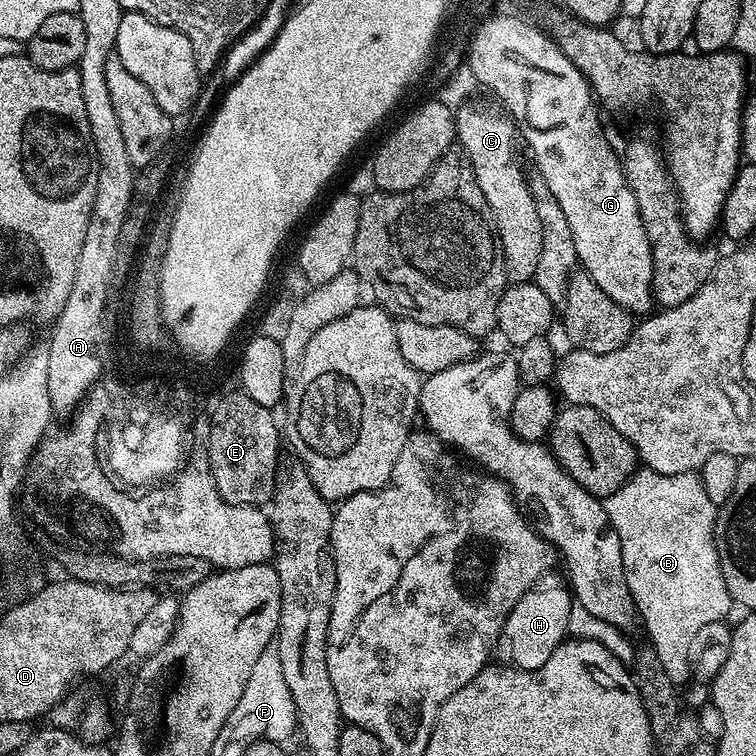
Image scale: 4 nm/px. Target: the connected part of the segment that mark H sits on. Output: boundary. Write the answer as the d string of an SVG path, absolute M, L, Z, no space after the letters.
M551 572L540 578L531 591L518 600L514 610L507 616L496 647L501 663L529 672L544 666L558 645L564 642L574 600L565 579L556 575L557 573Z

